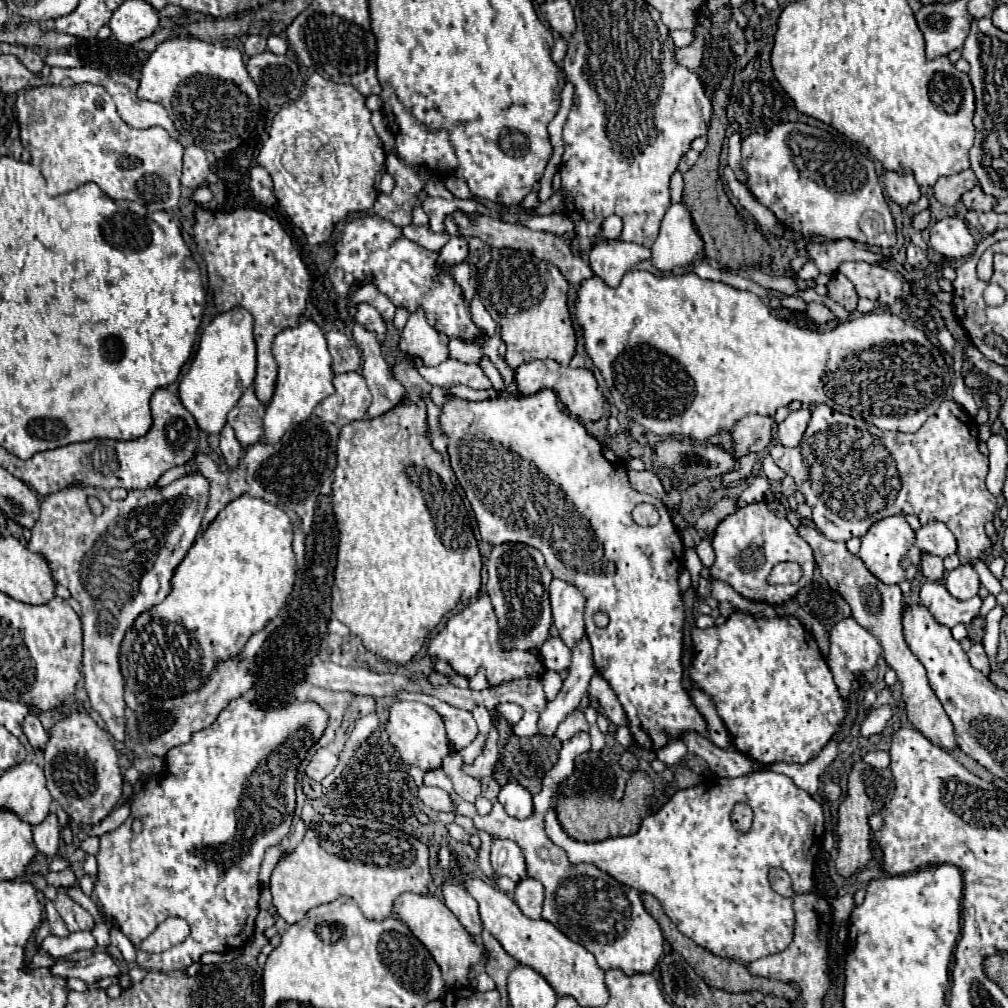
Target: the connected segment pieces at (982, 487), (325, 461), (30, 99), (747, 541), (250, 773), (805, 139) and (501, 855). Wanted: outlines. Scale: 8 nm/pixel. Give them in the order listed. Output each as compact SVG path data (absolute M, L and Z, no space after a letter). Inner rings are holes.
M952 400L942 402L938 412L932 414L916 434L884 432L862 418L852 418L832 410L826 404L818 404L812 410L812 418L802 442L794 448L774 444L770 448L770 456L786 474L796 480L798 490L804 494L806 504L814 512L814 524L826 538L834 542L862 538L874 522L894 514L916 514L922 524L940 520L956 536L956 542L960 544L960 556L974 560L972 566L978 572L982 586L986 586L992 596L1002 592L1000 582L980 558L990 548L990 538L984 534L984 524L992 520L998 510L996 498L986 488L988 458L978 450L978 422L960 404L954 404Z
M312 414L308 420L296 424L292 430L288 430L276 444L258 442L252 448L248 448L248 454L240 460L238 468L220 472L218 466L210 460L206 454L196 454L190 462L176 466L165 472L156 483L158 488L164 488L179 477L191 472L199 472L210 482L209 501L204 514L202 530L210 526L210 522L216 518L216 514L234 498L240 494L250 494L256 498L262 498L270 504L284 504L286 508L294 510L302 522L304 532L312 526L312 514L316 508L316 498L320 494L322 478L328 470L328 476L334 470L334 458L336 458L336 444L338 444L338 432L340 428L332 422L320 420L316 414Z
M44 84L44 86L36 86L36 88L30 88L28 90L28 96L26 96L26 90L20 90L18 92L18 98L16 98L16 118L18 118L18 126L20 126L20 140L24 144L24 148L30 152L32 156L32 166L40 168L46 184L48 184L48 194L50 196L60 196L60 194L66 194L66 192L72 192L76 190L78 186L82 184L88 184L88 182L94 182L98 184L110 198L114 200L132 200L132 202L138 202L142 206L146 206L148 210L172 210L178 200L180 200L180 174L182 174L182 144L180 142L174 142L166 130L162 130L160 126L154 126L154 128L146 128L146 130L136 130L136 128L130 128L116 112L114 108L114 100L112 96L102 88L102 86L96 86L96 84L76 84L76 86L52 86L52 84Z
M754 502L744 508L738 508L734 514L724 518L712 538L712 548L716 554L710 572L714 578L730 584L746 600L758 600L768 604L782 604L798 594L812 580L814 556L808 542L794 530L794 526L780 514L772 512L766 502ZM780 562L798 562L804 570L804 576L798 584L772 586L768 584L770 570Z
M242 696L234 702L230 702L220 716L216 718L216 722L212 726L208 726L206 730L200 730L198 734L194 734L194 738L182 746L176 746L174 750L168 750L166 754L166 766L168 766L168 774L162 778L160 784L144 784L144 788L134 796L134 800L130 802L130 816L128 820L118 826L112 832L106 832L104 836L100 836L100 850L96 854L98 858L98 880L96 880L96 888L92 892L92 902L96 906L100 906L100 910L112 918L112 922L130 938L132 944L140 944L144 938L148 938L158 924L162 924L166 918L170 916L180 916L190 924L190 936L182 942L172 946L170 950L162 952L162 954L148 954L138 950L136 954L136 964L144 970L158 970L158 972L174 972L174 970L186 970L192 962L200 960L202 954L206 952L228 952L234 948L240 948L246 944L246 940L254 934L254 918L258 914L258 898L260 898L260 884L258 884L258 872L260 872L260 864L264 860L264 852L270 846L278 846L286 834L290 832L290 824L292 824L292 816L294 816L294 806L296 806L296 774L298 774L298 766L300 762L306 758L308 748L322 736L324 728L328 722L328 714L314 702L294 702L294 704L286 704L282 708L260 708L256 706L250 698ZM140 818L144 828L140 834L132 832L132 820Z
M784 122L770 128L766 134L750 134L742 140L742 170L746 172L744 186L750 194L766 206L780 224L790 230L800 230L810 238L850 238L878 248L892 248L896 242L896 228L890 208L884 200L882 186L878 182L874 164L870 158L860 154L860 146L844 140L844 136L834 136L820 128L808 126L804 122Z
M492 836L492 850L490 850L492 868L498 876L508 876L514 882L520 882L528 876L526 860L522 848L514 840L504 840Z

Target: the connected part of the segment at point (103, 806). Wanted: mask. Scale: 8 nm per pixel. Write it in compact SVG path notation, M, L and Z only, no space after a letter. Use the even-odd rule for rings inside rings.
M72 710L52 726L44 750L44 772L52 798L80 826L98 824L106 818L122 794L124 782L118 768L118 752L108 732L84 710Z

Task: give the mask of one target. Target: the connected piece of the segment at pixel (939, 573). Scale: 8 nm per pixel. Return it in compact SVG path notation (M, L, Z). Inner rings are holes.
M924 554L922 556L922 574L928 578L928 580L934 580L934 582L940 582L944 578L944 564L942 564L942 558L940 556L932 556L932 554Z

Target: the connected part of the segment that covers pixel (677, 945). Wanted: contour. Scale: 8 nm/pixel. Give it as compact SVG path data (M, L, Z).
M640 894L642 902L644 902L644 908L648 910L648 914L658 922L658 926L662 928L662 934L664 938L668 940L668 944L672 946L674 952L678 952L682 958L686 958L686 962L690 962L690 966L694 966L696 974L702 974L702 978L706 978L706 984L714 986L714 988L720 988L720 990L728 990L728 992L750 992L750 990L758 990L762 994L774 994L774 996L780 996L780 998L786 998L788 1002L794 1002L798 998L798 992L788 984L788 982L780 982L780 980L770 980L770 978L762 978L762 976L752 976L748 972L748 968L736 960L728 960L728 958L720 958L720 956L714 956L712 952L708 952L706 948L698 946L694 940L690 940L688 936L684 936L676 926L674 922L666 916L666 912L662 910L660 902L652 896L652 894Z

